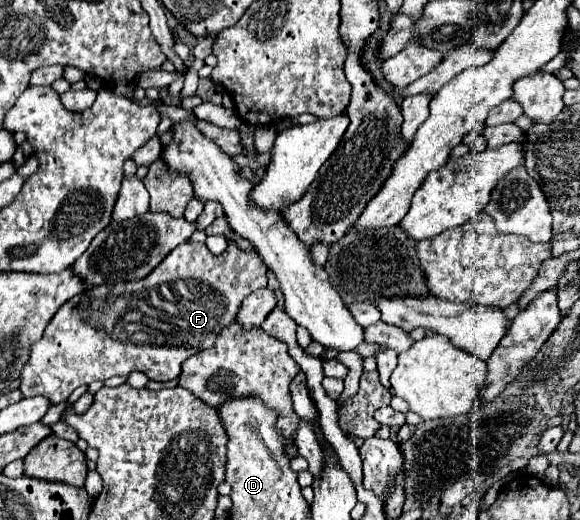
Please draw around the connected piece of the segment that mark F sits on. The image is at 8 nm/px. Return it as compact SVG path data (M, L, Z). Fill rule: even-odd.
M227 239L227 242L227 251L225 251L223 255L211 255L205 244L187 241L187 243L179 245L173 253L169 253L169 257L167 257L157 269L153 269L153 271L149 273L149 277L145 277L145 279L141 279L141 281L127 281L127 283L91 287L91 291L83 291L83 293L79 293L77 297L71 297L65 305L59 307L57 315L53 315L53 319L49 321L49 325L47 325L43 337L41 337L37 343L31 345L29 361L23 365L23 371L21 371L21 387L19 387L19 389L21 389L23 397L43 395L43 397L47 397L53 405L57 405L57 403L61 403L61 401L67 401L69 395L71 395L77 387L89 385L89 383L93 383L93 381L105 381L105 379L109 379L109 377L113 377L113 375L125 375L125 377L127 377L131 371L143 371L143 373L147 373L149 379L153 379L153 381L169 381L169 379L179 377L179 373L181 373L181 363L183 363L185 359L189 359L191 355L199 353L201 347L203 347L203 349L209 349L209 347L215 343L215 339L217 339L217 335L221 333L221 329L227 327L227 325L237 317L237 309L241 307L243 299L245 299L249 293L257 291L259 287L265 287L265 285L267 285L267 267L265 267L265 263L261 261L261 257L259 257L257 253L245 253L244 250L237 247L230 239Z

